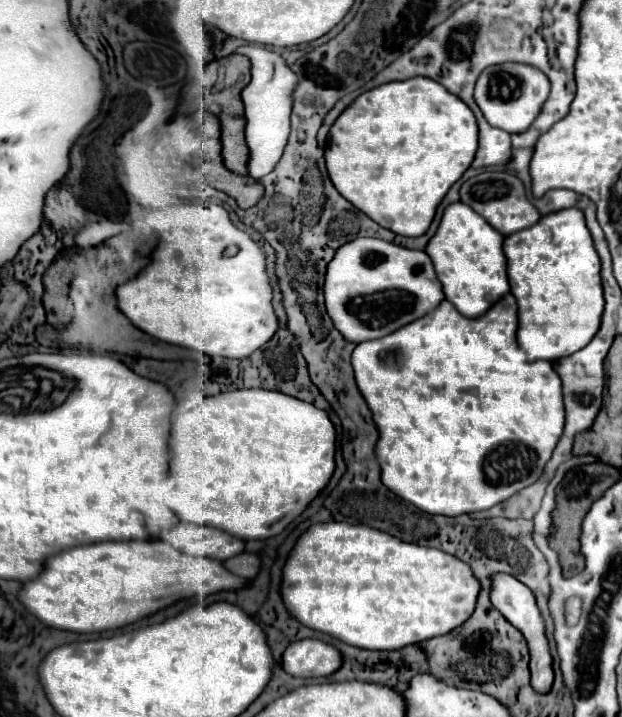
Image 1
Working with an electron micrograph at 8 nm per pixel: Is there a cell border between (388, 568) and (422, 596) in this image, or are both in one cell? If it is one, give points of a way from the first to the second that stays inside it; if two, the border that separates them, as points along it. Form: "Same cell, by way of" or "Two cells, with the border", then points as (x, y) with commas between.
Same cell, by way of (401, 594)

